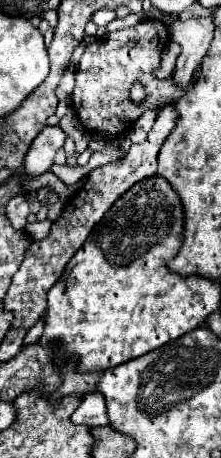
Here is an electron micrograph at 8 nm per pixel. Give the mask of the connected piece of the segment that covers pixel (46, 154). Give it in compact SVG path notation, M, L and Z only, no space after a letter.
M46 126L36 142L32 142L26 158L24 158L24 170L32 176L40 176L46 170L50 170L50 166L54 164L54 156L56 152L64 146L66 134L60 126Z

